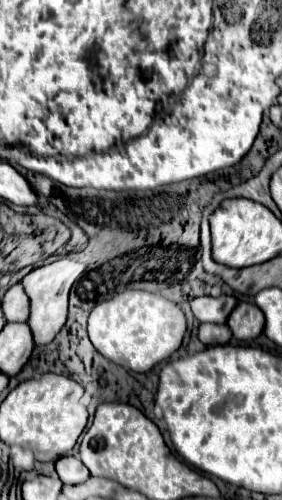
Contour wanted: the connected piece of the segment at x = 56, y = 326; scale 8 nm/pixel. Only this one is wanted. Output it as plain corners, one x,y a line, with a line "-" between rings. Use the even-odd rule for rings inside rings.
58,258
58,260
50,262
50,264
34,268
32,272
28,272
20,280
24,292
28,294
28,302
30,302
30,316
28,316
26,322
28,322
30,330
32,330
34,346
46,346
62,330
62,326
66,322
66,314
68,314
70,288
84,274
84,270
86,270
86,264
82,264
78,260

